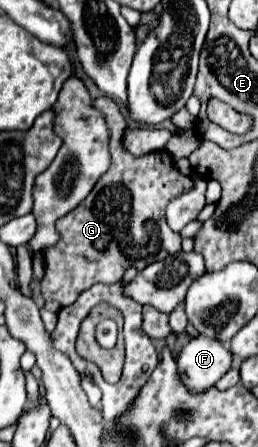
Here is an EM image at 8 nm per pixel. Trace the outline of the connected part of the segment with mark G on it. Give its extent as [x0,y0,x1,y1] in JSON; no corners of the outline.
[41,97,193,305]

